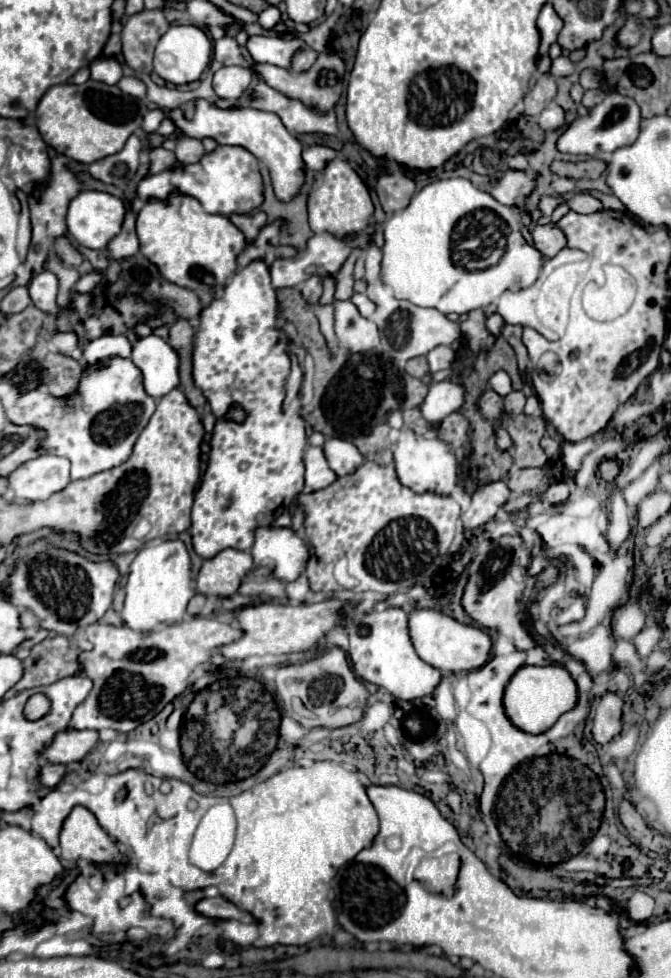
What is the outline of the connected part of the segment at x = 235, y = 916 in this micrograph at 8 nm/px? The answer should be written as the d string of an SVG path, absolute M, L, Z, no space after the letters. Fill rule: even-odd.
M217 896L217 898L203 898L195 904L195 910L201 914L201 916L207 916L207 918L219 918L219 920L239 920L239 922L245 922L245 924L257 924L257 920L239 910L235 904L231 904L229 900L225 900L223 896Z

